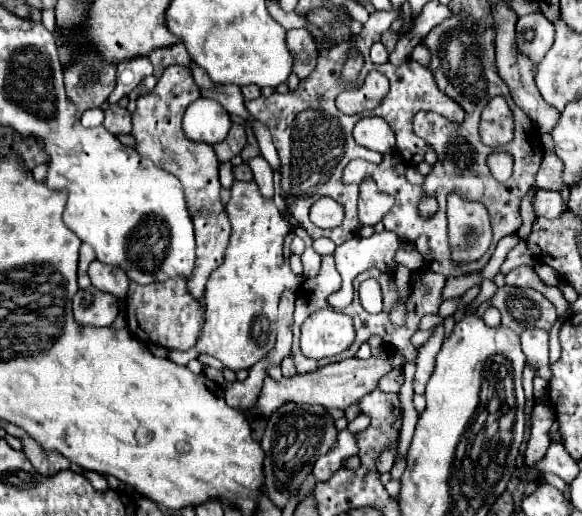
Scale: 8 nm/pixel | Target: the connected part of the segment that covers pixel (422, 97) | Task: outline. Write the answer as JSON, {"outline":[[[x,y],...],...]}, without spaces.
{"outline":[[[410,60],[406,64],[402,64],[400,68],[394,68],[392,64],[382,64],[382,66],[374,66],[374,70],[380,70],[388,80],[390,80],[390,92],[382,98],[380,106],[374,108],[372,112],[378,112],[380,118],[384,118],[390,128],[394,130],[396,134],[396,148],[398,152],[402,154],[402,158],[410,164],[410,166],[416,166],[420,162],[424,162],[424,154],[428,150],[428,144],[418,138],[412,130],[412,120],[414,120],[414,114],[420,112],[420,110],[428,110],[428,112],[436,112],[436,114],[442,114],[444,118],[452,120],[452,122],[464,122],[464,112],[458,104],[454,104],[454,100],[450,100],[436,84],[434,76],[430,70],[426,70],[422,64]]]}

